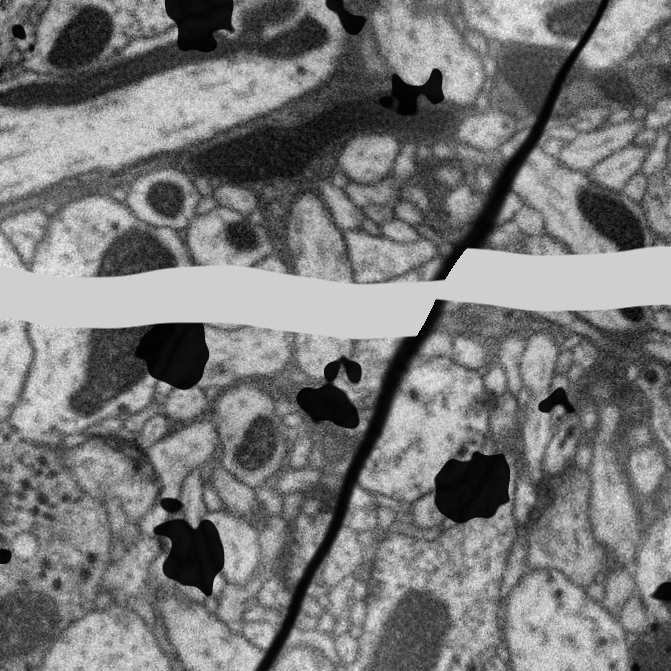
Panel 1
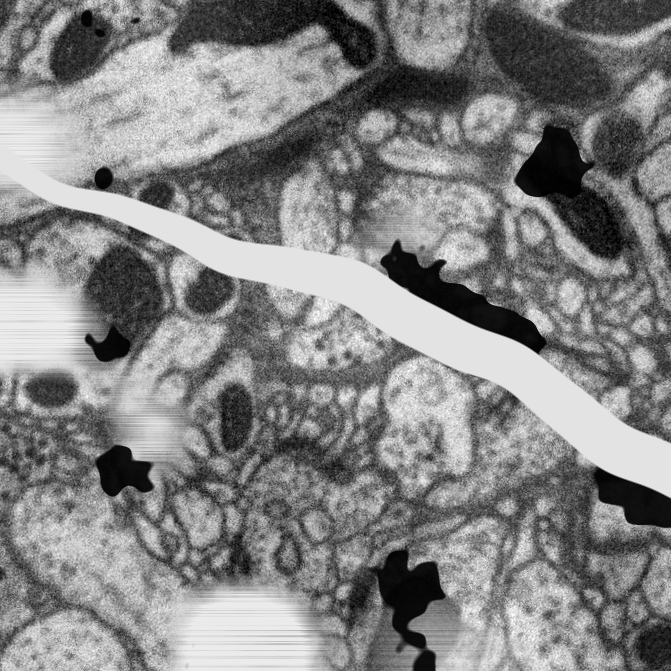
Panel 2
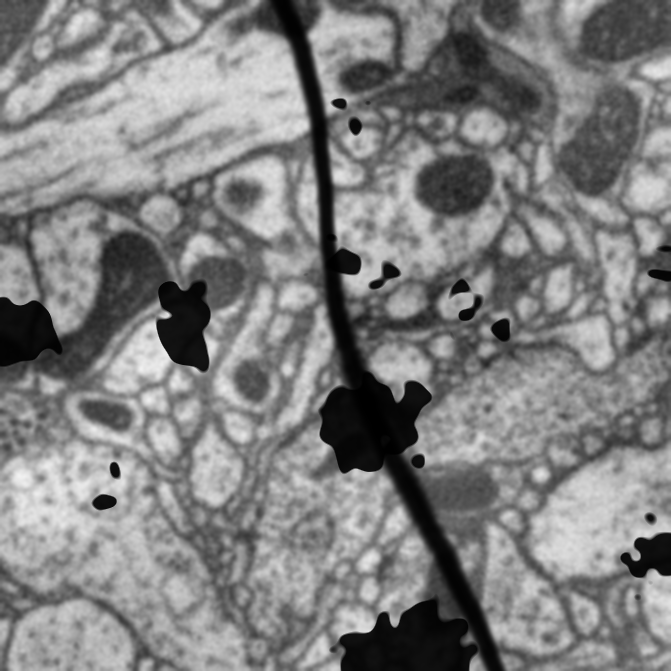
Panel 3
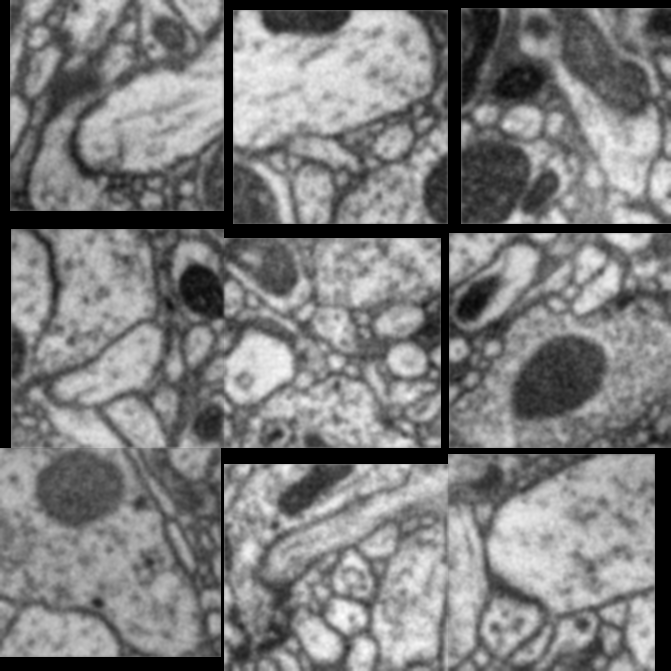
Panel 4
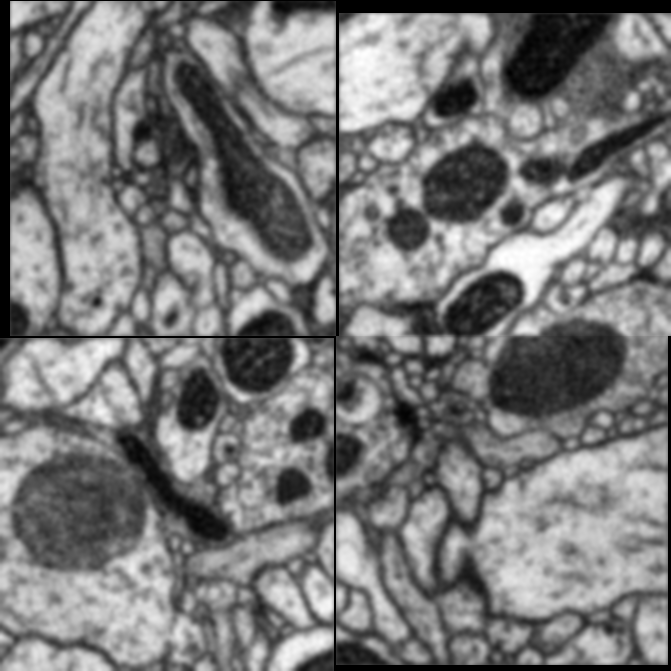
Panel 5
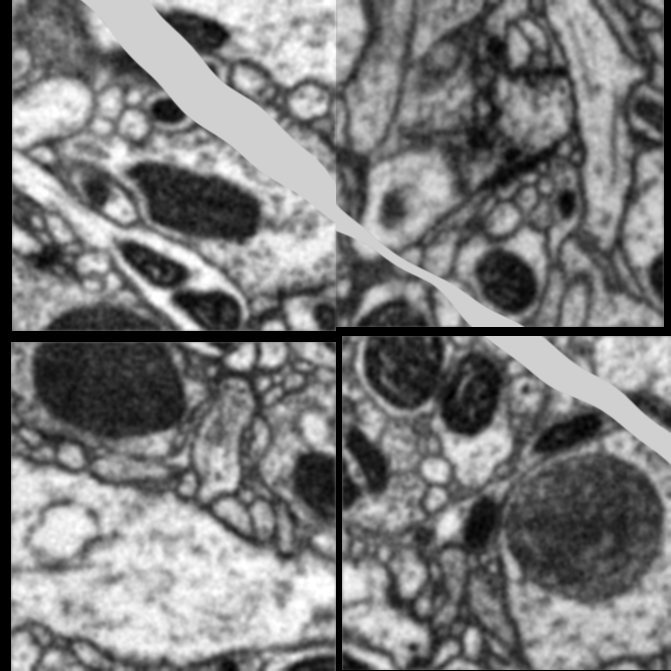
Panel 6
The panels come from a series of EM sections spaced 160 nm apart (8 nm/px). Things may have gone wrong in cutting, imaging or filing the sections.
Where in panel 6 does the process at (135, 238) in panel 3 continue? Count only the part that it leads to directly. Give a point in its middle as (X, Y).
(601, 74)

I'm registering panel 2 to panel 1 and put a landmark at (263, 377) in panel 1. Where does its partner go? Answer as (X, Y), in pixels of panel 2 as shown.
(242, 372)

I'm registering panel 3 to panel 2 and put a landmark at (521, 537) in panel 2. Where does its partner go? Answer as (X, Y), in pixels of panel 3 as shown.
(512, 523)

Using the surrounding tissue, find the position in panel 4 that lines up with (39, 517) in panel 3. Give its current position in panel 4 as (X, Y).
(29, 504)

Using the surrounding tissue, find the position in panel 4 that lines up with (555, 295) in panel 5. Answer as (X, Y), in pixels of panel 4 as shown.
(554, 290)

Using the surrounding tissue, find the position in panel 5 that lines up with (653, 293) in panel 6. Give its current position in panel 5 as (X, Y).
(35, 322)

